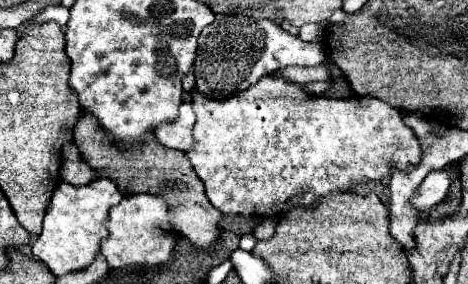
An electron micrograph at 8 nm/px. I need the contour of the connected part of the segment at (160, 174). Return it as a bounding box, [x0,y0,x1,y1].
[73,114,223,248]

